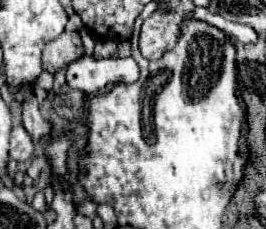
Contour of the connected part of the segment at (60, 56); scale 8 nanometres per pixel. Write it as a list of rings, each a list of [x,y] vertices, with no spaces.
[[[63,31],[43,49],[43,69],[55,73],[83,55],[83,43],[77,31]]]

